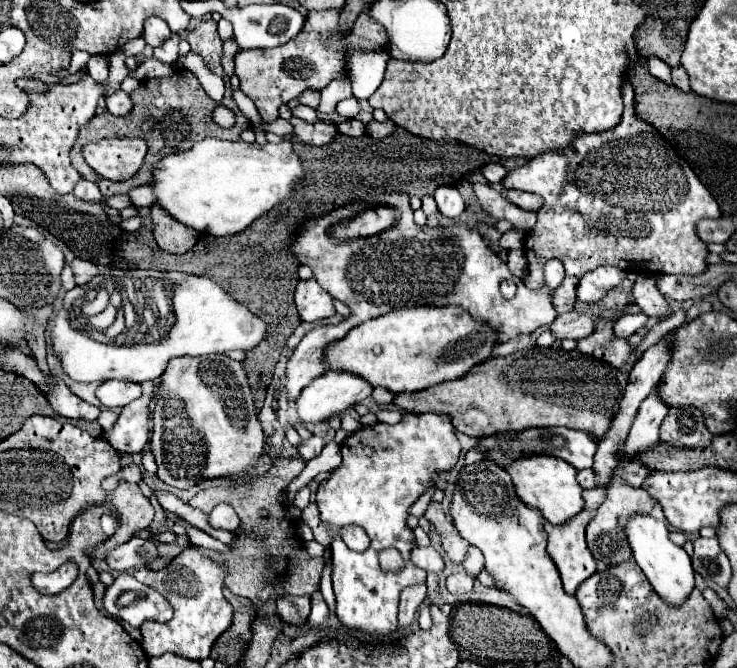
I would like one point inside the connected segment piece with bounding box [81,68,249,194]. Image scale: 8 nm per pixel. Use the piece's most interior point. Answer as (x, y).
(170, 114)

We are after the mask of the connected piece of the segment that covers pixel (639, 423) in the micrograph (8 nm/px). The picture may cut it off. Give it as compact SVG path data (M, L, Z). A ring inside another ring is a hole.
M653 390L643 404L639 406L637 418L631 426L627 444L625 444L625 460L635 458L637 454L653 448L655 444L659 444L659 426L663 422L663 418L667 416L669 406L665 406L665 402L661 402L661 398L657 396L657 390Z

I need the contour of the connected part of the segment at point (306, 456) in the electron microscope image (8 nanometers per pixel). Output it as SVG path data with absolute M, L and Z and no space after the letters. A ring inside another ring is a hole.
M313 434L311 438L307 438L307 440L301 440L301 442L299 442L297 452L299 452L299 456L301 456L303 460L311 460L311 458L315 458L315 456L321 452L321 448L323 448L323 446L325 446L323 438Z

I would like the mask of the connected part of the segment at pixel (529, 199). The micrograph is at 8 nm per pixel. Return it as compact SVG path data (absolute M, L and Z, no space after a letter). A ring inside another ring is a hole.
M507 190L507 198L517 204L519 208L525 210L533 210L537 212L543 206L543 198L539 194L531 194L531 192L519 192L519 190Z

